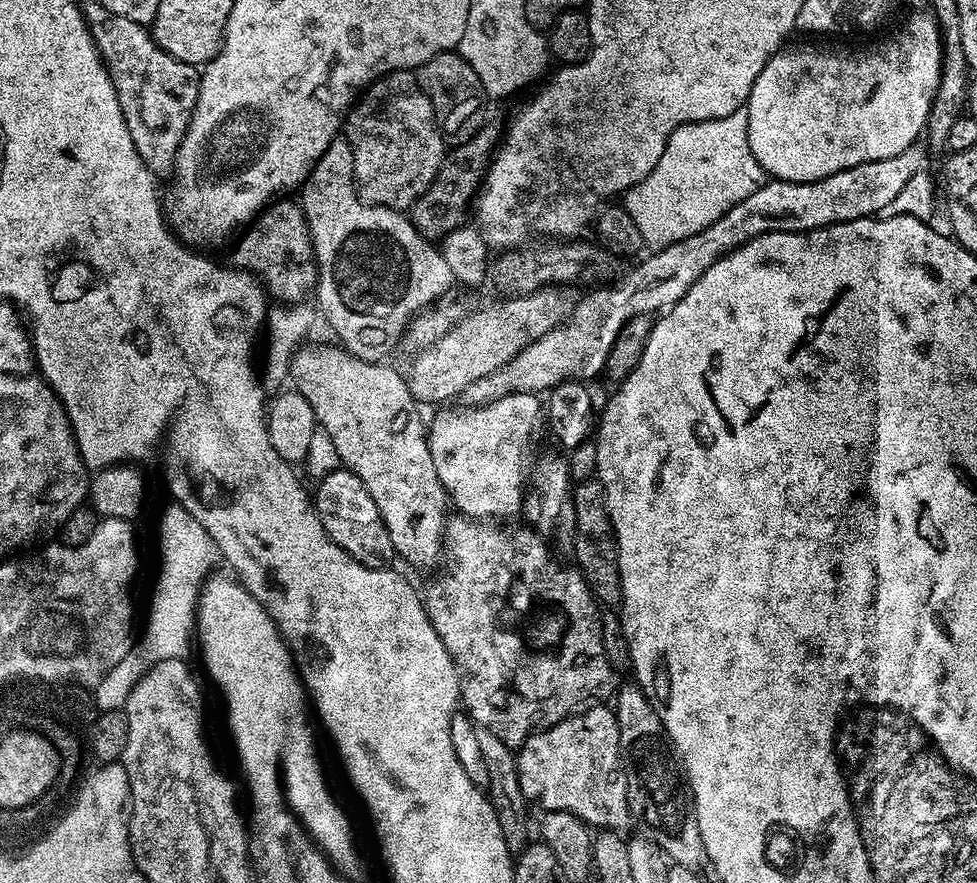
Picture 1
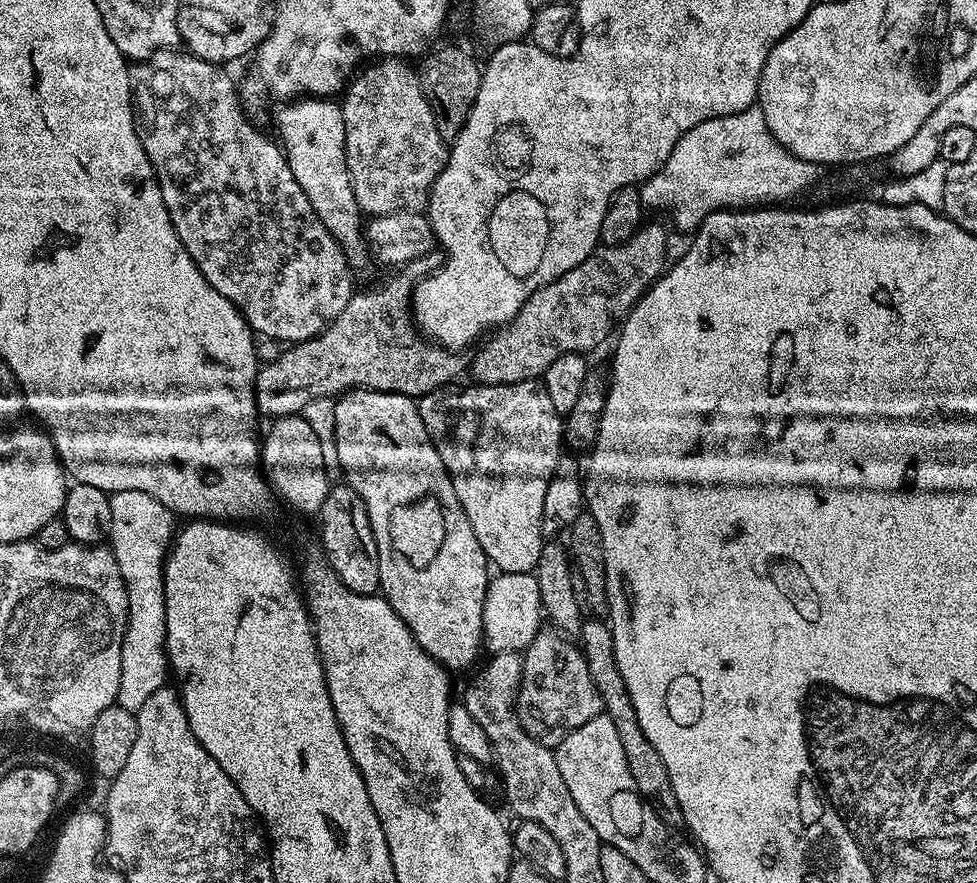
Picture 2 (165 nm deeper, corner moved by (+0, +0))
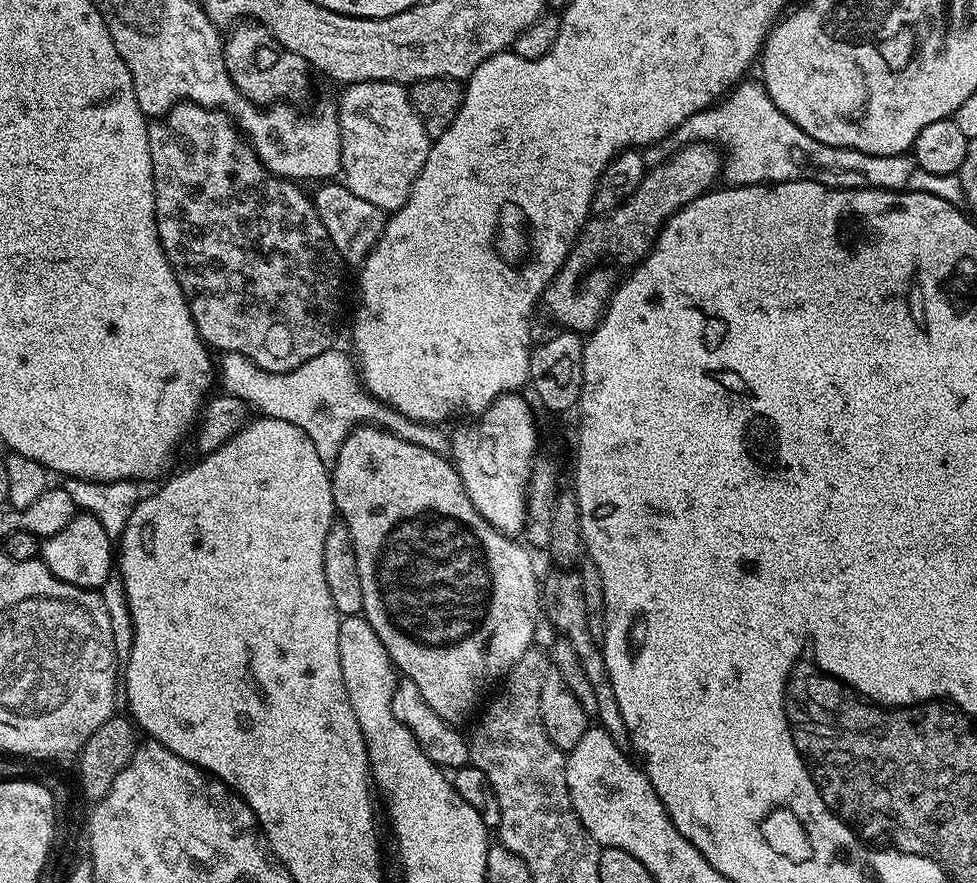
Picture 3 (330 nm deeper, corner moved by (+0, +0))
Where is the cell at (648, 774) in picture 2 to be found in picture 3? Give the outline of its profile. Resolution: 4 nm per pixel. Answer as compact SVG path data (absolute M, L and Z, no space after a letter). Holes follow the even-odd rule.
M552 570L548 577L542 580L542 608L552 619L552 624L557 628L563 639L570 641L578 654L578 662L582 662L582 670L586 670L586 678L590 678L590 686L594 686L594 698L598 701L598 710L594 714L599 727L614 738L620 748L627 749L630 741L626 722L622 722L622 710L618 710L618 698L614 698L614 686L610 686L610 678L606 670L606 662L601 645L593 640L590 634L590 622L586 610L586 598L582 590L582 578L576 570Z

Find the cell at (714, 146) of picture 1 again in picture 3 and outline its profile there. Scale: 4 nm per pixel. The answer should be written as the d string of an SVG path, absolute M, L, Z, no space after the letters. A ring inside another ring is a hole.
M745 78L723 97L718 103L710 108L704 108L698 114L694 114L672 133L670 140L673 145L683 146L693 142L711 142L721 149L724 153L722 156L722 176L729 185L737 184L781 184L782 182L790 182L791 180L817 180L822 186L827 188L877 188L878 190L886 190L887 192L898 192L907 189L907 182L910 181L910 174L915 172L916 159L908 152L899 152L898 154L866 154L862 150L850 150L842 146L826 146L826 142L818 142L818 138L810 138L810 134L806 134L806 130L798 130L798 126L794 126L794 122L790 122L790 118L786 118L786 114L782 114L782 110L778 110L778 106L774 106L774 102L770 98L768 91L764 89L763 83L759 79Z

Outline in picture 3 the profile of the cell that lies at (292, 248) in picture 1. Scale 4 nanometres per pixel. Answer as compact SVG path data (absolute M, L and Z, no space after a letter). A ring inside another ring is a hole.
M181 102L174 105L165 116L153 119L148 126L150 158L154 174L154 206L156 207L156 229L160 244L172 268L176 271L178 282L184 287L184 297L188 300L190 314L201 340L209 349L223 354L237 352L250 358L262 370L289 372L302 362L322 354L333 347L336 336L336 319L340 316L340 287L344 284L345 261L327 236L326 228L319 220L313 201L306 195L303 187L297 186L283 176L273 176L259 158L247 139L238 131L235 123L225 113L215 108L203 108L200 104Z

